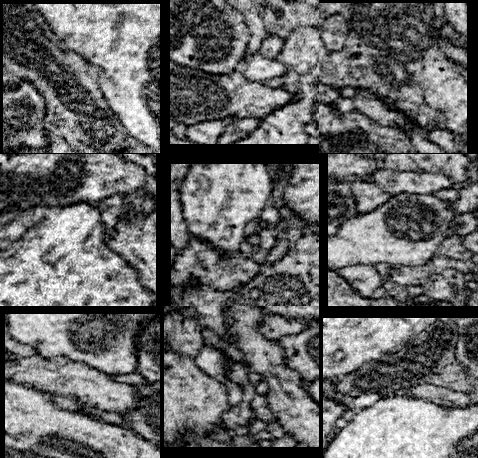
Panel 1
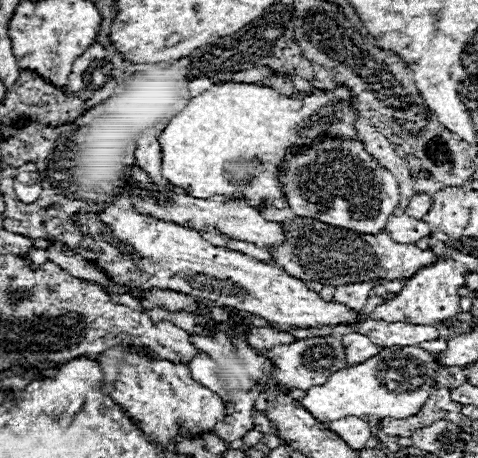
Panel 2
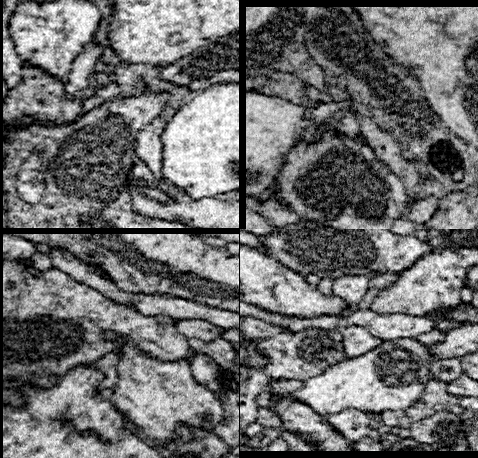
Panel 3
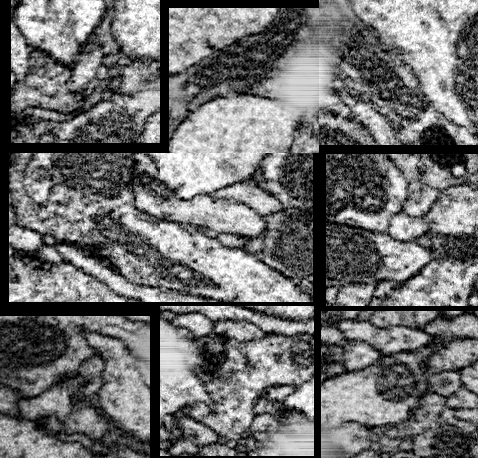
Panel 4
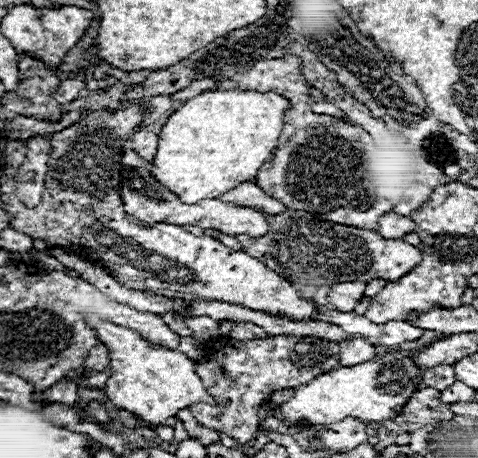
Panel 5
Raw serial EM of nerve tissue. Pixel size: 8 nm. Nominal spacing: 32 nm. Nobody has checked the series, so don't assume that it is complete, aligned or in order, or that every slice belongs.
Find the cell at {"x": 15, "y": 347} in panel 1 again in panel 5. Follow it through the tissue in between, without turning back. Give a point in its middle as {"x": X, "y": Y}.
{"x": 145, "y": 143}

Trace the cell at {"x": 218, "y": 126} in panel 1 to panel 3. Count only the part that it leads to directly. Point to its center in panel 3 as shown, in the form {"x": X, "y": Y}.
{"x": 353, "y": 288}

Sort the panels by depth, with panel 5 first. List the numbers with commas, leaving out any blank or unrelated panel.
5, 4, 3, 2, 1

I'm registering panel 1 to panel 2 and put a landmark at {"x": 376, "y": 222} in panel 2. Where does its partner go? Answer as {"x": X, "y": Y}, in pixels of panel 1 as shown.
{"x": 227, "y": 61}

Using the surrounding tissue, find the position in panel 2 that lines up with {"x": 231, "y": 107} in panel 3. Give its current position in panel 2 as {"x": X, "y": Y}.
{"x": 229, "y": 108}

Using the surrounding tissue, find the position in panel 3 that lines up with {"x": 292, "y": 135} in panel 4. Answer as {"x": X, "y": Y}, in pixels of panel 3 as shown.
{"x": 290, "y": 134}

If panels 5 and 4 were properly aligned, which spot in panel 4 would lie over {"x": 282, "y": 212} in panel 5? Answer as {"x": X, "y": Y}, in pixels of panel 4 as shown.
{"x": 276, "y": 209}

